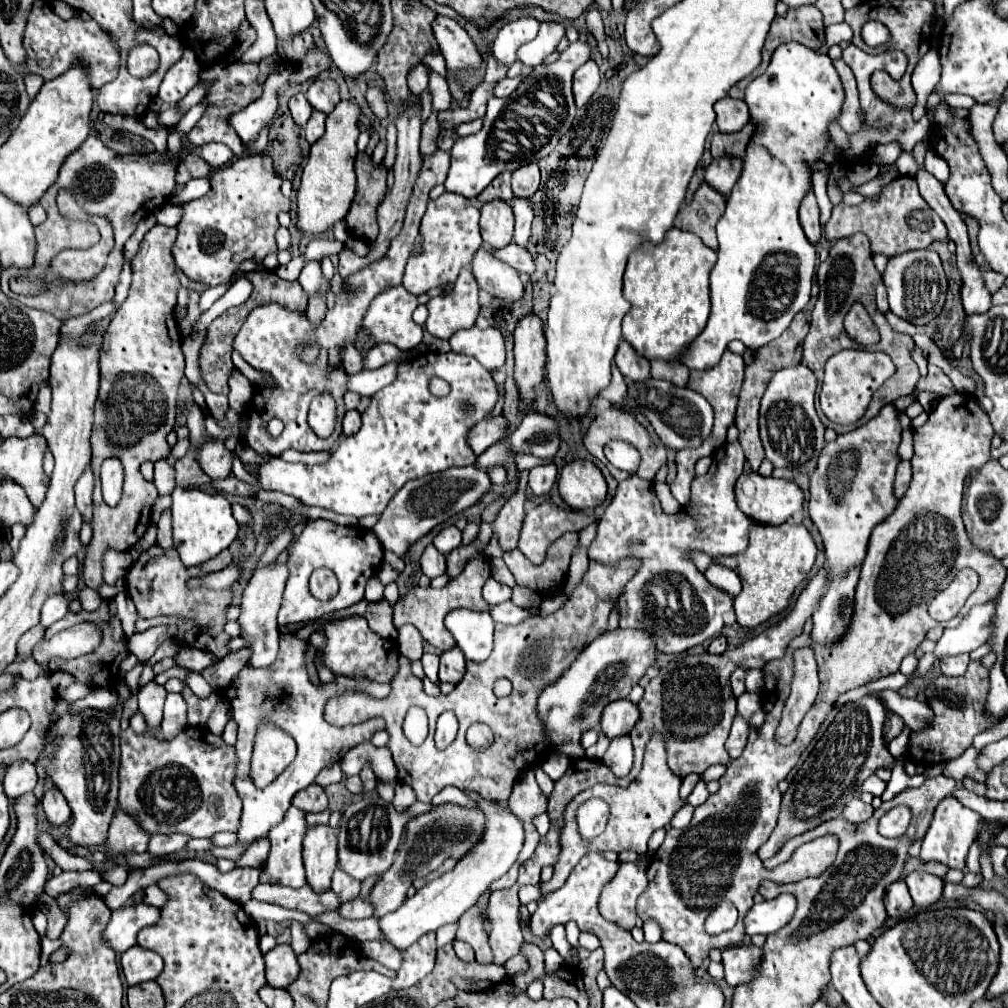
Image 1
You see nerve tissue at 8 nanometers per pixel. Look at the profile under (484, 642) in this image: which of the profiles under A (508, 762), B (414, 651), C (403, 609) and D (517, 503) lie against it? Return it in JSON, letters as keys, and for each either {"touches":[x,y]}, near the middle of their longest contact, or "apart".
{"A":{"touches":[491,650]},"B":"apart","C":{"touches":[453,610]},"D":"apart"}

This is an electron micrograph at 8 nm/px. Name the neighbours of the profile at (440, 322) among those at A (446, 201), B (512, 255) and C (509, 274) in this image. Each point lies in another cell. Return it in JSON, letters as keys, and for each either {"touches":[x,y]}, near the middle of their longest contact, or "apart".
{"A":{"touches":[459,272]},"B":"apart","C":{"touches":[475,278]}}

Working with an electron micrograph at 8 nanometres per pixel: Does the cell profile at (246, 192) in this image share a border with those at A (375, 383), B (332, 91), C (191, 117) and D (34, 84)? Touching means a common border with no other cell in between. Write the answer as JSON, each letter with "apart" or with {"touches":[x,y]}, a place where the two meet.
{"A":"apart","B":"apart","C":"apart","D":"apart"}

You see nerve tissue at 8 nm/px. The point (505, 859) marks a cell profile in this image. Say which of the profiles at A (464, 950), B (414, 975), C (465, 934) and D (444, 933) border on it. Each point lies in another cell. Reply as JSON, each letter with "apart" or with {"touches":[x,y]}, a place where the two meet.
{"A":"apart","B":{"touches":[418,939]},"C":{"touches":[464,912]},"D":{"touches":[445,925]}}

